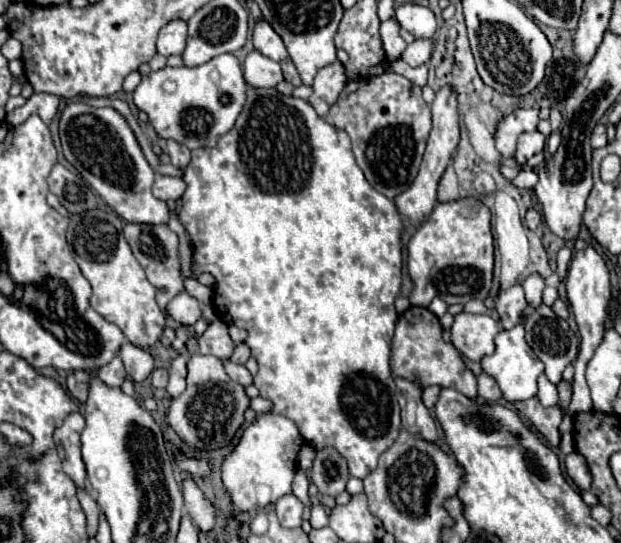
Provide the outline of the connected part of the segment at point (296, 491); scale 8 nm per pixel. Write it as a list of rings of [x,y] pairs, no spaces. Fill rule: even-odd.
[[[297,470],[295,480],[293,480],[293,494],[301,500],[301,502],[308,507],[311,507],[311,500],[308,495],[309,480],[305,476],[305,472]]]

